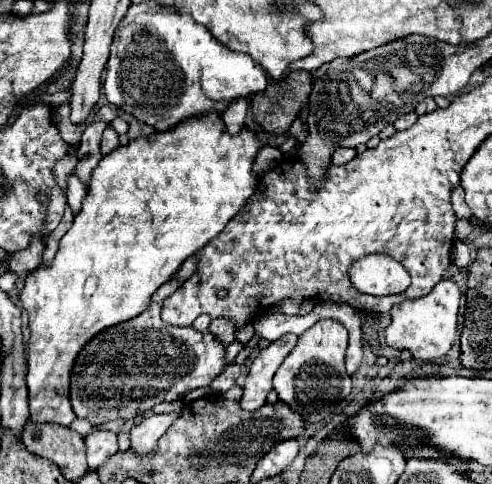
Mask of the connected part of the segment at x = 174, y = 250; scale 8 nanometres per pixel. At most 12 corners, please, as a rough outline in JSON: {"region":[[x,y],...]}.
{"region":[[208,112],[100,160],[20,292],[32,422],[256,190]]}

